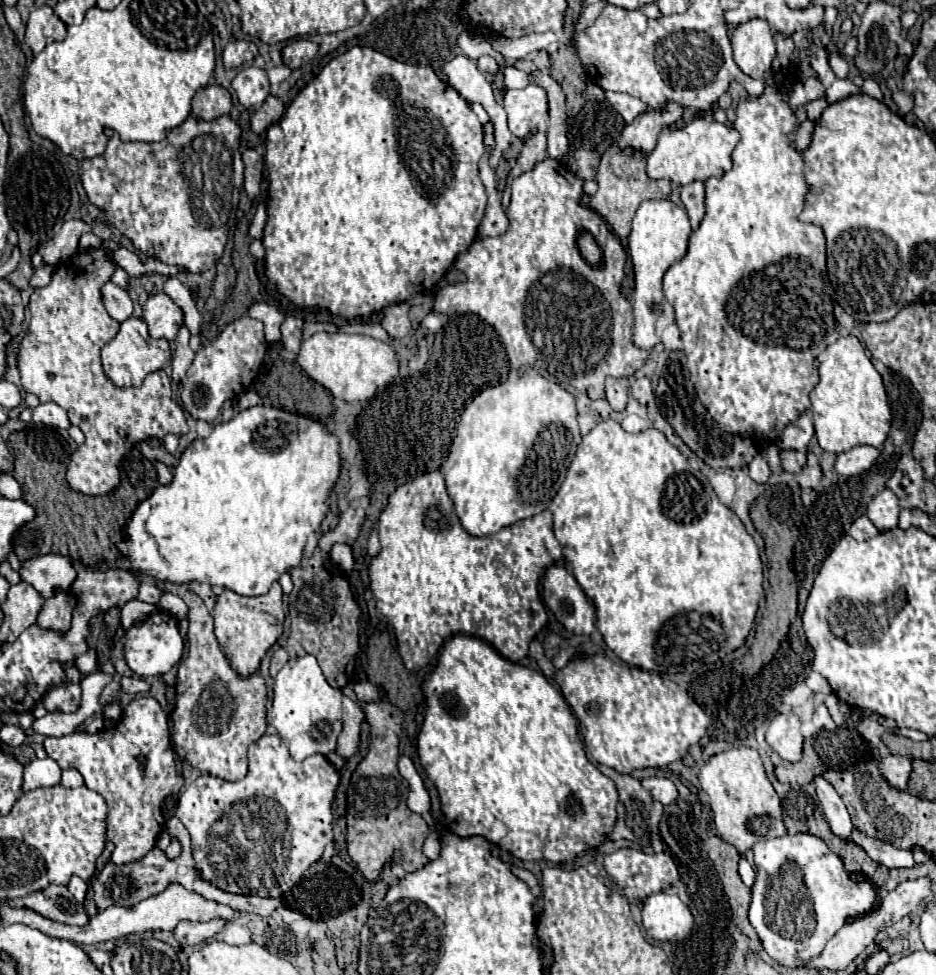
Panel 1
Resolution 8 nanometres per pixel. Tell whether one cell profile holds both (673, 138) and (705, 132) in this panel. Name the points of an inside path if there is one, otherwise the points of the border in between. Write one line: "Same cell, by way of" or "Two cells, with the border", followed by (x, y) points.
Same cell, by way of (691, 142), (701, 132)

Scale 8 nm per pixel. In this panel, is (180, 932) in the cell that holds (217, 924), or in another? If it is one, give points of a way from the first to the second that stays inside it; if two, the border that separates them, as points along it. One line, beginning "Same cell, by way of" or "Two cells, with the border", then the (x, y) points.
Same cell, by way of (181, 931)

